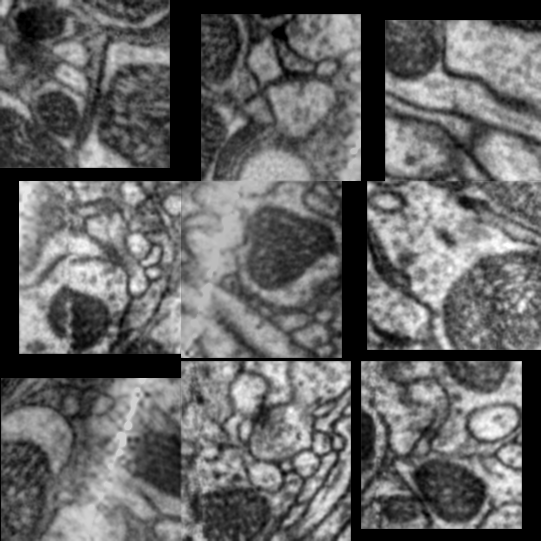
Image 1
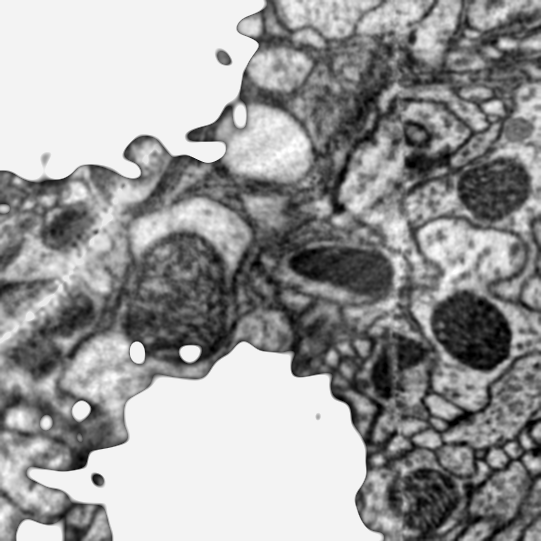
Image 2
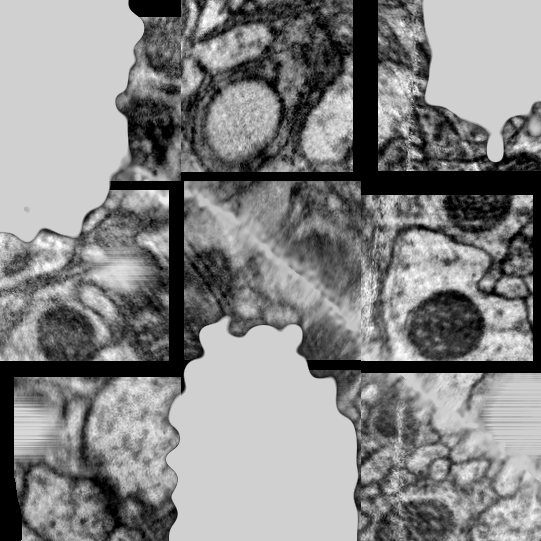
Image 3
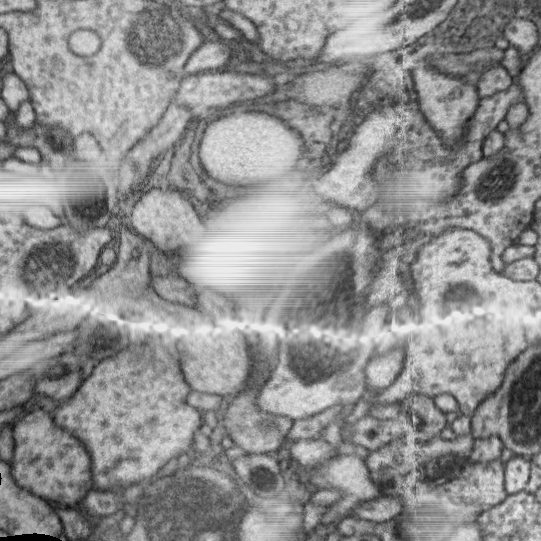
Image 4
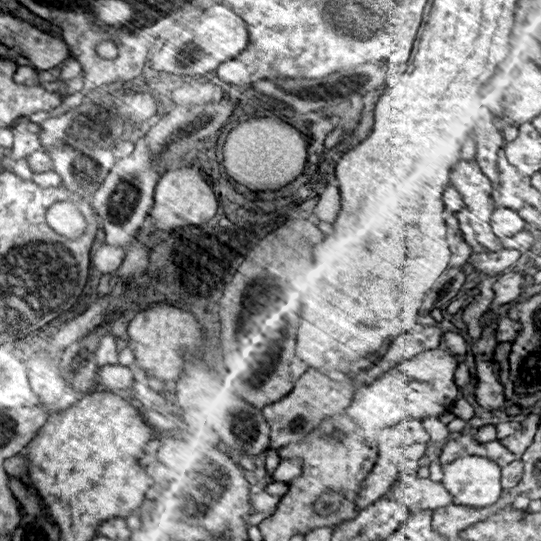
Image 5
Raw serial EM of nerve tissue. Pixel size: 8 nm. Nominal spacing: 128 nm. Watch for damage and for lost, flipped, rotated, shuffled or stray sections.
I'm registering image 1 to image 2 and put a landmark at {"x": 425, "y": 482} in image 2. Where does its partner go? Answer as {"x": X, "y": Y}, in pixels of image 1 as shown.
{"x": 228, "y": 498}

